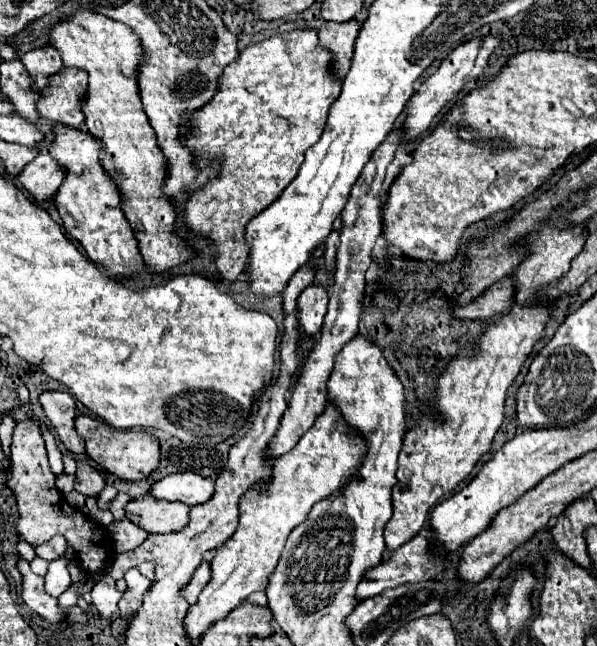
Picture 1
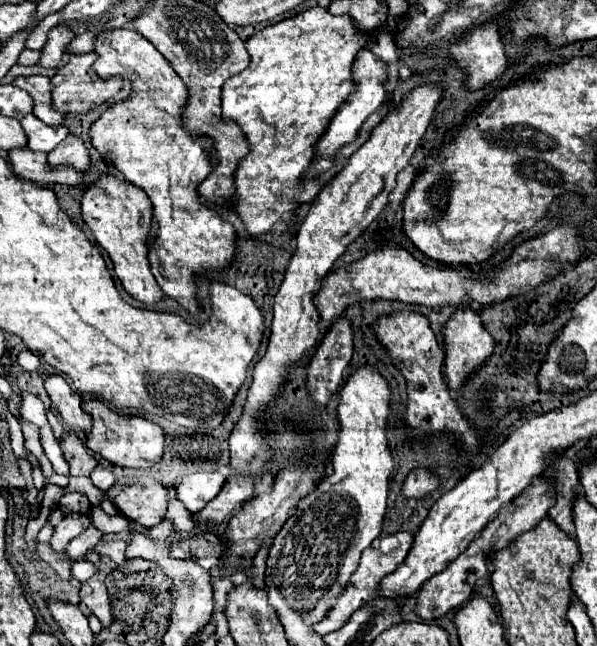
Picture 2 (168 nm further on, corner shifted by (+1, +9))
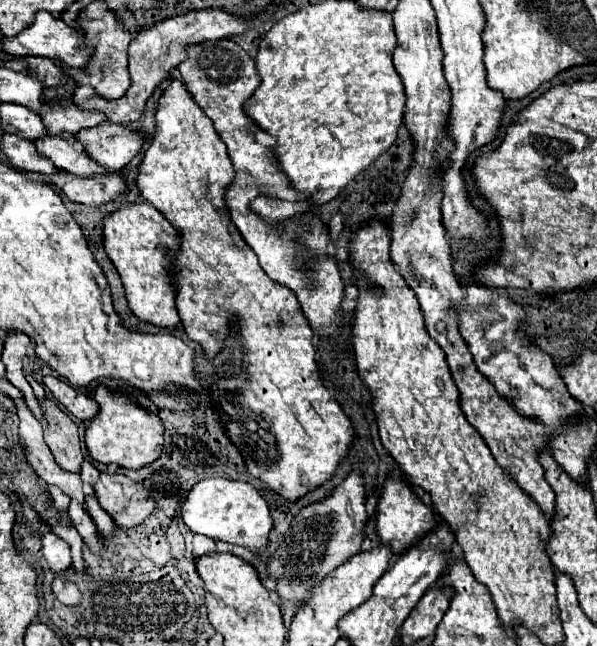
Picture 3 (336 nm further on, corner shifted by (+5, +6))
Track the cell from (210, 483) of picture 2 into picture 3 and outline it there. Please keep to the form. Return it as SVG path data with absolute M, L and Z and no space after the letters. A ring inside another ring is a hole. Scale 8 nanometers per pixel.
M206 478L198 482L182 502L180 514L194 534L204 534L228 544L238 544L254 552L264 550L268 532L272 528L270 510L260 492L248 482L230 478Z

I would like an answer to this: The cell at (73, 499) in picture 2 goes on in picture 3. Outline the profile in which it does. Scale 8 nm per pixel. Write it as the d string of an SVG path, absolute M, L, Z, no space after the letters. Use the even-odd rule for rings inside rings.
M48 486L48 490L50 490L52 498L54 498L54 506L56 506L56 510L58 510L58 512L66 512L68 506L70 506L70 498L68 498L66 494L62 494L62 492L60 492L58 488L54 488L54 486Z

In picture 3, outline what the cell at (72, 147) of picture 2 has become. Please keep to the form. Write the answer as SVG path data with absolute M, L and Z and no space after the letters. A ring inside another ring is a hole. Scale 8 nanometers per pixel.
M108 120L102 126L74 134L74 138L84 144L86 154L90 154L94 162L106 166L106 170L112 172L128 164L142 148L142 134Z

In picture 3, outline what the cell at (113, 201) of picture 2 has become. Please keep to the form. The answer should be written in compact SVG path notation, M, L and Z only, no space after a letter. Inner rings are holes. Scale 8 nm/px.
M134 202L106 216L102 220L102 230L104 250L120 274L126 290L126 300L134 316L156 326L176 326L180 318L174 304L174 290L166 278L166 260L178 246L178 234L174 226L148 202Z

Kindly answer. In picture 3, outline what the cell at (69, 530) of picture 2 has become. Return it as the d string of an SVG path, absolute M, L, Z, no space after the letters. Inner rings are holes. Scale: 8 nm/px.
M52 532L42 534L42 554L48 562L48 568L54 574L62 574L72 566L72 552L70 544L66 544L62 538L58 538Z

